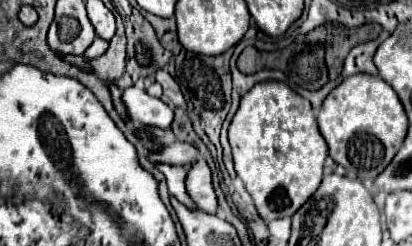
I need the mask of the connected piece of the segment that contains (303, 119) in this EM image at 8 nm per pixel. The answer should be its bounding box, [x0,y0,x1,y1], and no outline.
[229,81,329,221]

